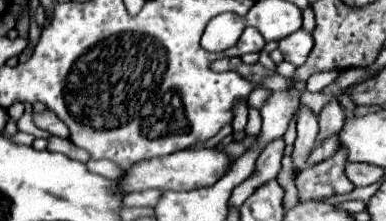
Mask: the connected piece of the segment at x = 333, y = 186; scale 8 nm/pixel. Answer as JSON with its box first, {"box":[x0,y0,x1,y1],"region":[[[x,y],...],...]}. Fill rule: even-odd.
{"box":[297,147,353,201],"region":[[[339,147],[329,159],[297,173],[299,201],[311,201],[353,191],[353,183],[345,175],[347,151]]]}

